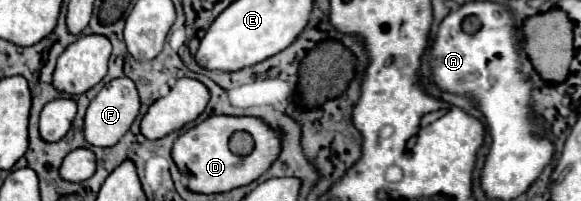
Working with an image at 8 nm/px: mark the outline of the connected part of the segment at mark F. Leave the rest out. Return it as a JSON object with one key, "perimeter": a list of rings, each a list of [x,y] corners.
{"perimeter":[[[126,76],[116,78],[108,86],[104,86],[90,102],[84,116],[84,136],[92,146],[104,146],[104,148],[114,146],[130,130],[138,114],[140,114],[140,96],[136,84]]]}

